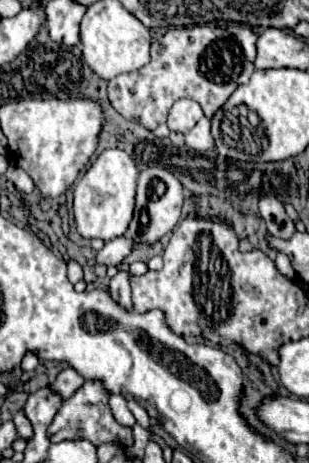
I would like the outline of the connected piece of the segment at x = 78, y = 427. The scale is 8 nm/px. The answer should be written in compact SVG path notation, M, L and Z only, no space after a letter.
M87 381L81 389L77 389L73 397L63 401L63 407L59 409L59 413L55 415L53 423L47 429L47 435L53 443L65 441L65 439L89 439L95 447L115 439L119 439L125 445L133 443L131 429L119 425L109 409L109 391L103 387L103 383L97 383L97 381Z

